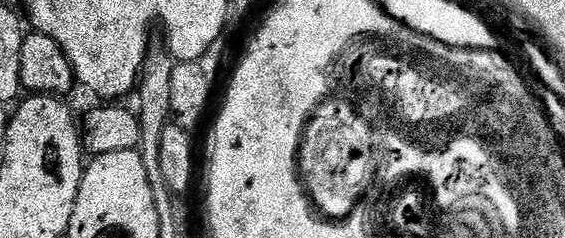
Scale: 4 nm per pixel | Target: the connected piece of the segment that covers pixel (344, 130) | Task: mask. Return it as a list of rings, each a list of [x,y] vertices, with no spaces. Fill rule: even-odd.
[[[328,99],[323,102],[322,105],[319,106],[317,112],[312,116],[311,120],[308,121],[306,129],[303,130],[303,140],[299,146],[299,160],[297,162],[297,169],[298,172],[301,174],[301,180],[305,186],[305,192],[310,198],[310,200],[313,202],[314,208],[318,210],[320,214],[324,218],[327,219],[347,219],[352,216],[351,213],[354,211],[356,212],[357,206],[362,202],[366,192],[368,189],[371,188],[371,183],[375,179],[375,175],[377,172],[377,153],[375,150],[375,153],[373,150],[371,150],[371,141],[373,145],[373,130],[368,124],[366,120],[361,116],[360,110],[358,108],[355,109],[350,100],[342,99],[343,101],[335,101],[339,99]]]

